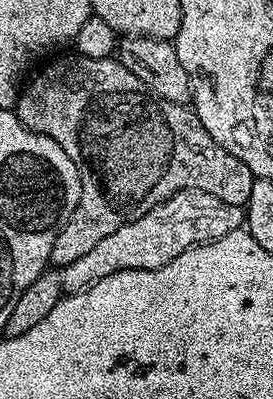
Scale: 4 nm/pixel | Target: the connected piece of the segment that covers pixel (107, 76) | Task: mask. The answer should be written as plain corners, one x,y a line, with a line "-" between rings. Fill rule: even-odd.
70,53
67,59
58,59
55,63
49,63
45,64
47,67
38,76
35,74
23,86
22,94
18,97
16,114
19,121
29,131
35,131
41,135
52,137
52,141
60,144
64,149
64,153
68,153
68,157
72,157
72,161
80,173
80,201
72,213
72,217
68,217
68,221
60,229
60,233
56,233
56,241
52,241
50,263
55,268
61,269
72,265
72,261
77,261
80,257
84,257
84,253
91,251
99,241
104,241
104,237
109,237
112,233
116,233
116,229
120,229
125,223
136,221
136,217
144,217
144,213
151,211
157,203
162,203
165,199
171,199
177,191
207,191
216,197
220,197
220,201
224,201
228,205
245,208
248,197
252,197
252,185
256,176
252,173
252,169
248,169
248,165
244,165
244,161
232,157
232,153
224,150
210,136
208,129
204,129
204,125
198,120
197,115
194,114
189,106
173,103
172,101
164,101
159,95
153,95
142,84
140,77
136,77
136,73
132,73
114,57
109,59
93,59
92,57
84,57
77,53

